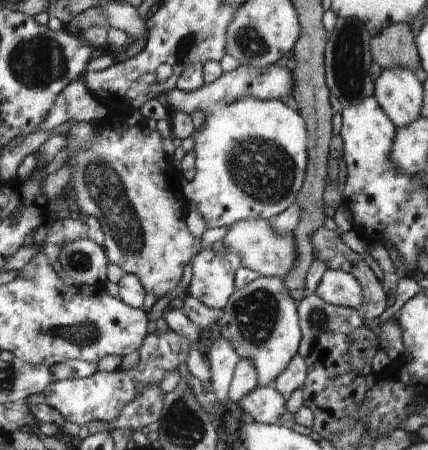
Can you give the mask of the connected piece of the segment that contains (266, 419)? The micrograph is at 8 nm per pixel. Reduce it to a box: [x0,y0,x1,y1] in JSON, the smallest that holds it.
[240,384,287,423]

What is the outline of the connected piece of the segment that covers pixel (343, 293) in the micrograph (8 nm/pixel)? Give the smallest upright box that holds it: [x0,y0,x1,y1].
[315,269,366,310]

